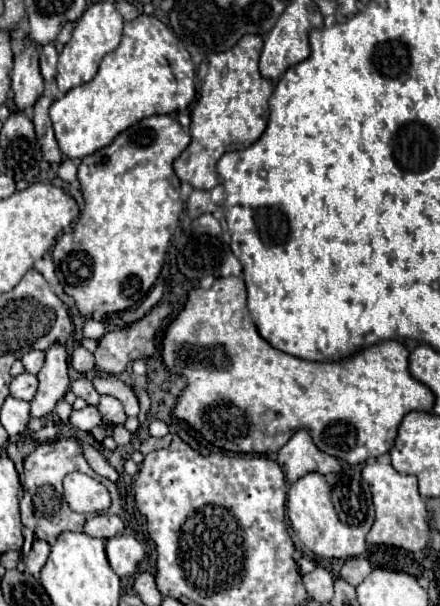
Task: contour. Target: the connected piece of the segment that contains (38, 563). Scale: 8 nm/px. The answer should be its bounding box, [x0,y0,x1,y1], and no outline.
[24,541,50,577]

